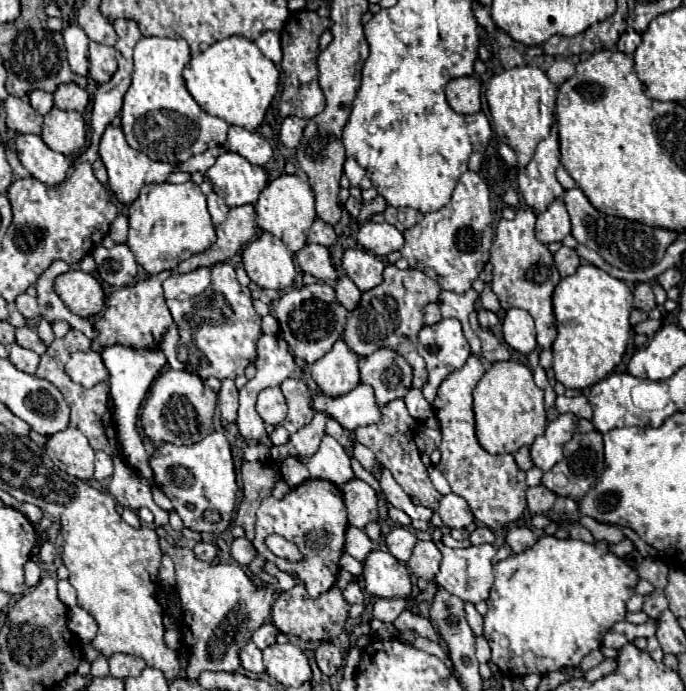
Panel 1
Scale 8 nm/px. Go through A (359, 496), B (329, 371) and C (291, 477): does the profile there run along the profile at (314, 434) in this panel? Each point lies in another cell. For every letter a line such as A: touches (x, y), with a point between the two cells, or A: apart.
A: apart
B: apart
C: touches (286, 458)

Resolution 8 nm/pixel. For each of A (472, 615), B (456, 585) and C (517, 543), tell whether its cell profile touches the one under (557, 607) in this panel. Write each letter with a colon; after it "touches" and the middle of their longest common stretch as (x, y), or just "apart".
A: touches (482, 625)
B: touches (491, 583)
C: touches (525, 549)

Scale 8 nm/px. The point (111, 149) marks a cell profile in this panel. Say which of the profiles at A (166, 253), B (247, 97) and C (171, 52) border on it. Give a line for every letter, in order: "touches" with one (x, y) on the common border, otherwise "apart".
A: touches (143, 186)
B: apart
C: touches (141, 151)

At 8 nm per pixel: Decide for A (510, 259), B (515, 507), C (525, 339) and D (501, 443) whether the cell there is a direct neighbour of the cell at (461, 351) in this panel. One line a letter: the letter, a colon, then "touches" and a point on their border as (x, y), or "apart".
A: apart
B: touches (448, 376)
C: apart
D: apart

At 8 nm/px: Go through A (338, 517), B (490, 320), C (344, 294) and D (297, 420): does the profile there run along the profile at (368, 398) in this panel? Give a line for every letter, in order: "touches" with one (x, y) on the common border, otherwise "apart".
A: apart
B: apart
C: apart
D: touches (311, 405)

